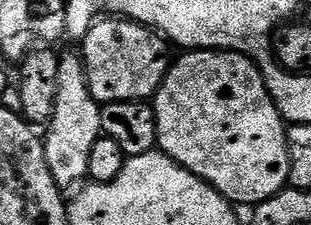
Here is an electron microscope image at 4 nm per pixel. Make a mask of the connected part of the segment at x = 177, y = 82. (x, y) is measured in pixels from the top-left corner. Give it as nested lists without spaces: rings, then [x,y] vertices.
[[[188,50],[183,53],[180,61],[173,63],[168,69],[168,75],[161,82],[159,90],[154,97],[156,109],[156,125],[158,134],[156,142],[159,151],[165,152],[175,164],[180,164],[186,170],[190,170],[198,178],[202,178],[211,188],[219,190],[223,196],[231,200],[233,205],[249,204],[255,206],[270,199],[271,196],[279,196],[285,191],[290,174],[290,154],[288,153],[288,134],[284,119],[278,114],[276,103],[270,98],[270,94],[264,85],[264,79],[257,68],[256,63],[247,56],[227,50]]]

